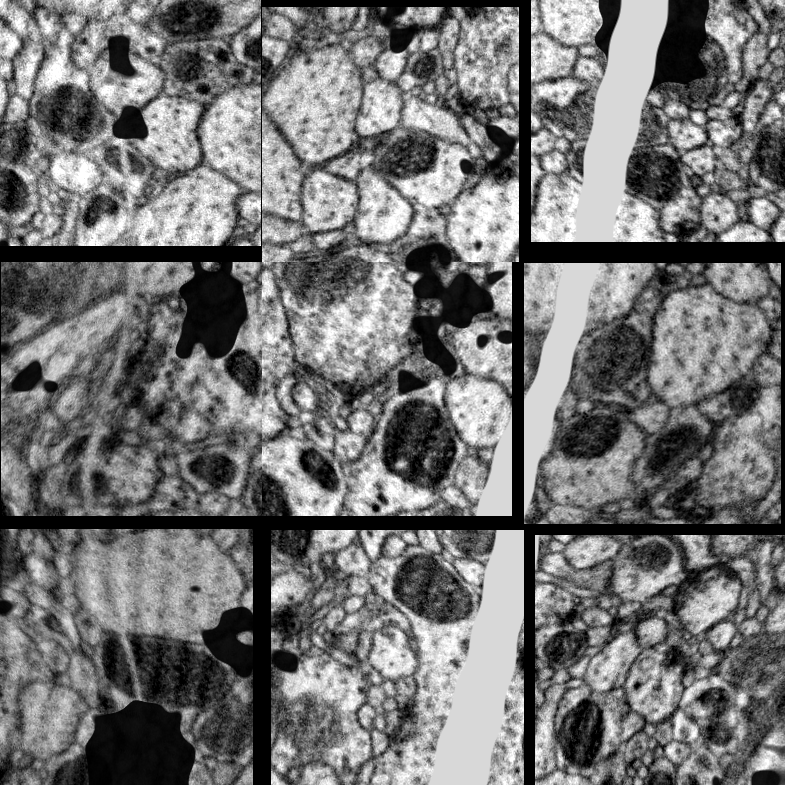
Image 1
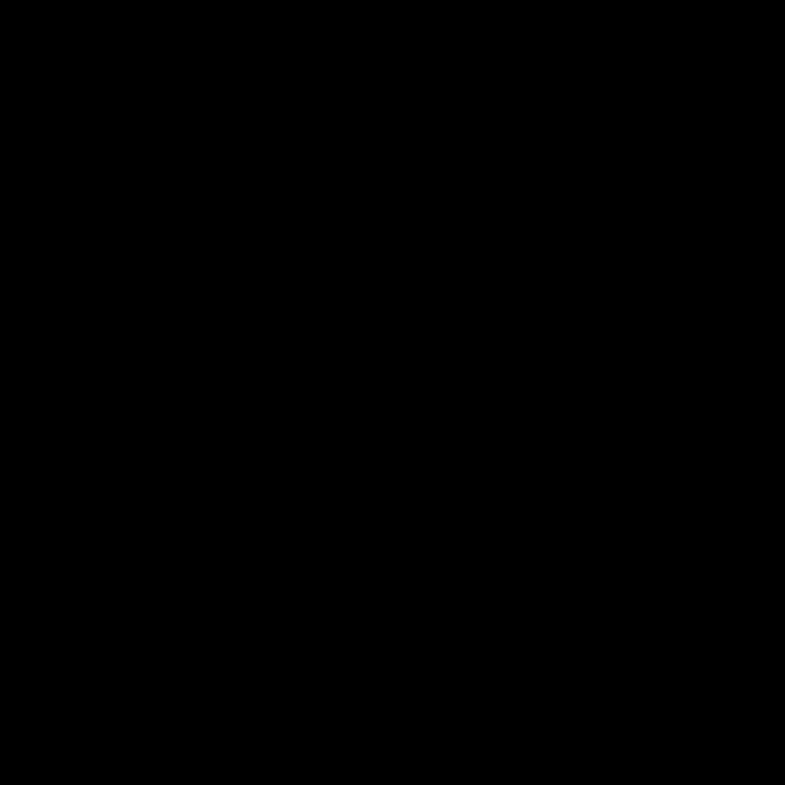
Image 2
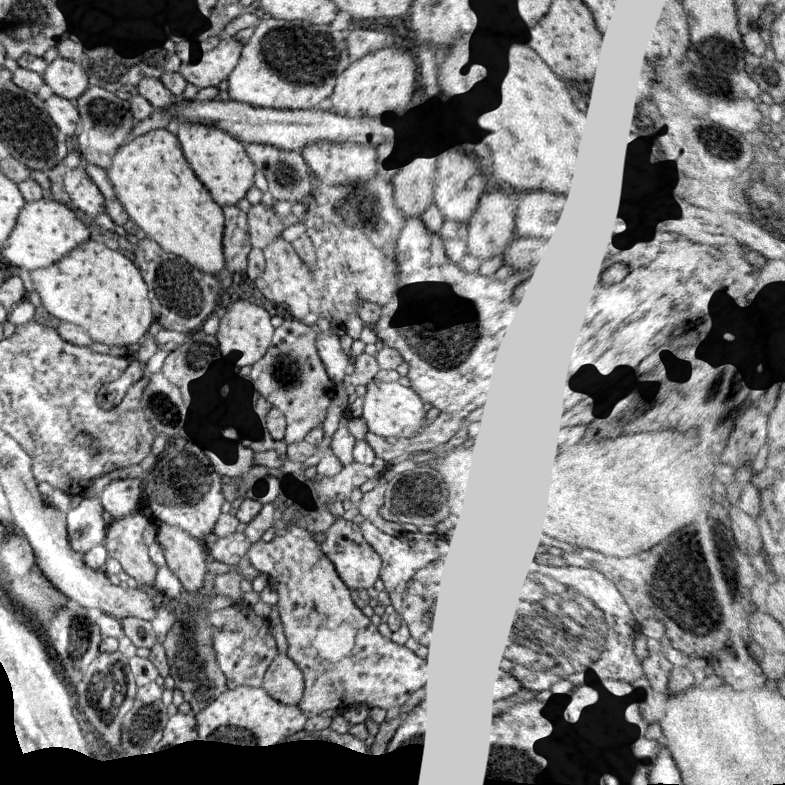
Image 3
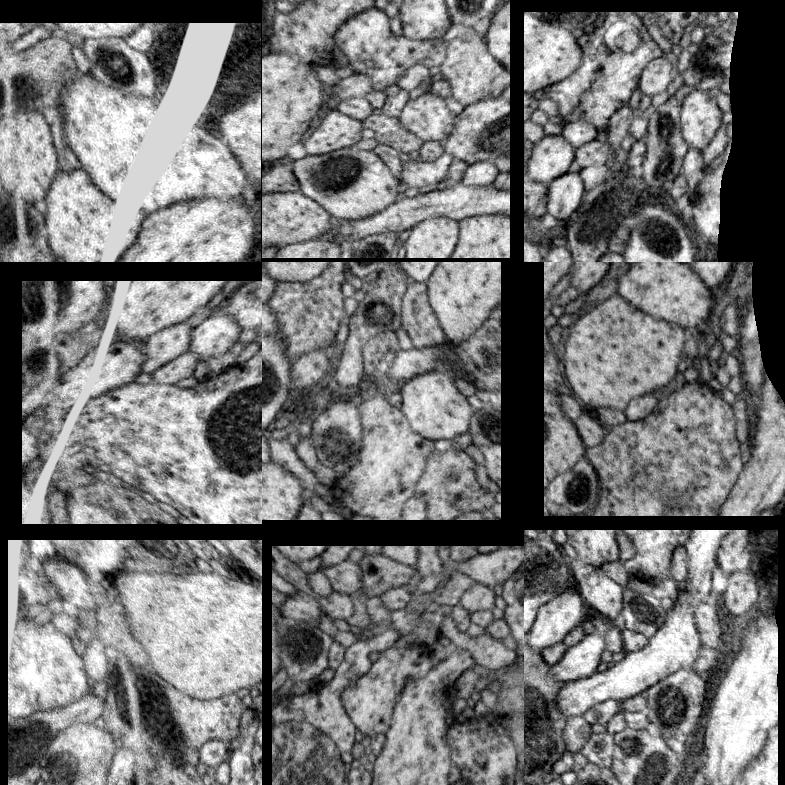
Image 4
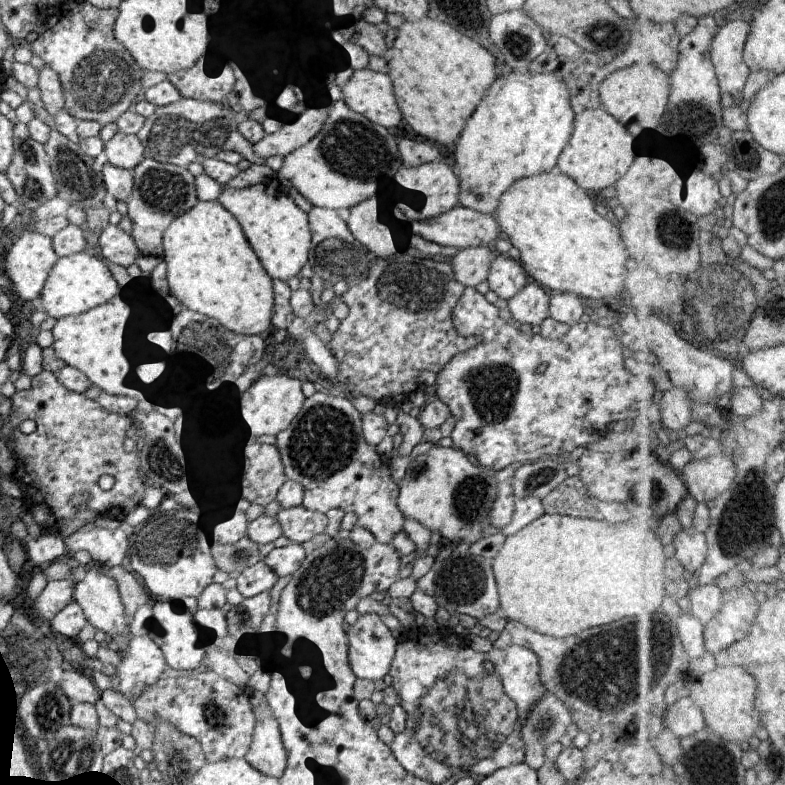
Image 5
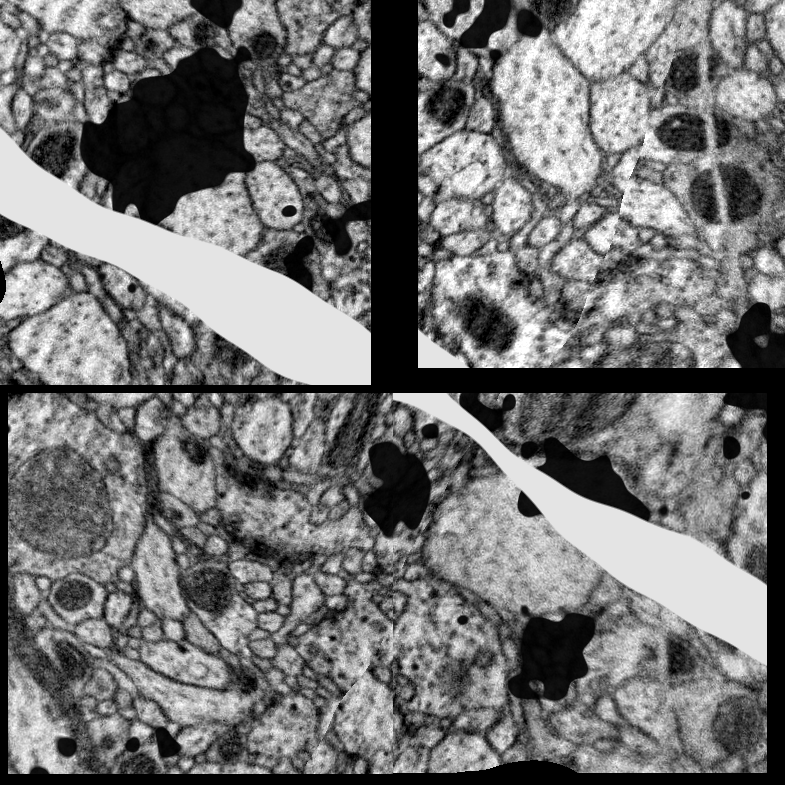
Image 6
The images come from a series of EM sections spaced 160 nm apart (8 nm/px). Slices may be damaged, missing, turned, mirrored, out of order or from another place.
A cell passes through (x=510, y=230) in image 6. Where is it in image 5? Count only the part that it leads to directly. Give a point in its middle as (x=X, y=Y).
(x=506, y=278)

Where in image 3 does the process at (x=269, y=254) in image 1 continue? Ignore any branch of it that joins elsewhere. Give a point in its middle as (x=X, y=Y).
(x=416, y=187)

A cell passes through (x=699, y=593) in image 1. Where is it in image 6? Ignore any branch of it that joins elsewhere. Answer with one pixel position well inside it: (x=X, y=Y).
(x=184, y=662)

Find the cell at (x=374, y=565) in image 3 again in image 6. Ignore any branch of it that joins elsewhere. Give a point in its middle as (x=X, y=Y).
(x=365, y=650)

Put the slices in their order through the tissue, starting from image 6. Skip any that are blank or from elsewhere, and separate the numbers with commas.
6, 4, 3, 5, 1

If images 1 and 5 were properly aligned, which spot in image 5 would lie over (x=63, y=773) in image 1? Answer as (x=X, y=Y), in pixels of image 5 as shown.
(x=726, y=753)

